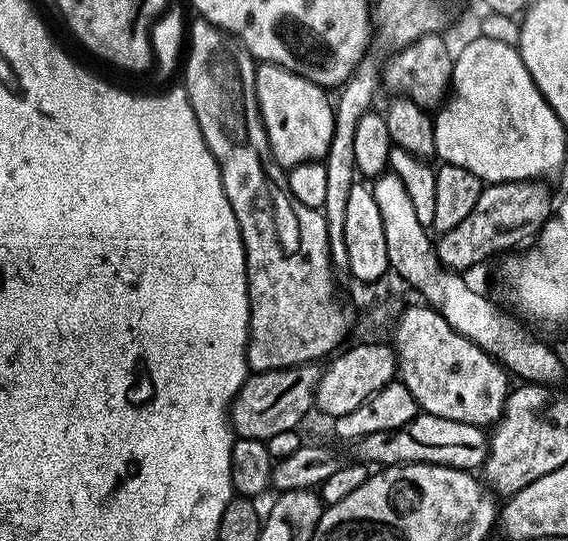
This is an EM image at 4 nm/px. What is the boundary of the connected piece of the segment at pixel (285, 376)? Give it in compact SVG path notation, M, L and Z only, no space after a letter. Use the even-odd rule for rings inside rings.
M312 362L250 374L230 407L234 434L238 438L267 441L279 433L296 430L316 404L321 373L322 368Z

